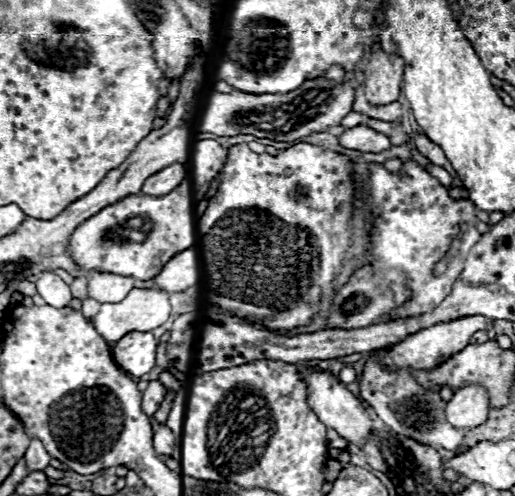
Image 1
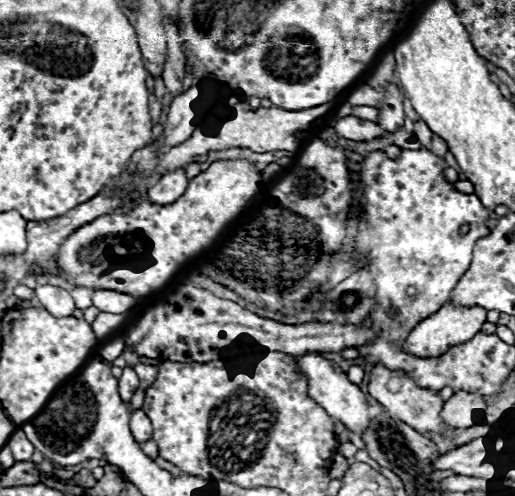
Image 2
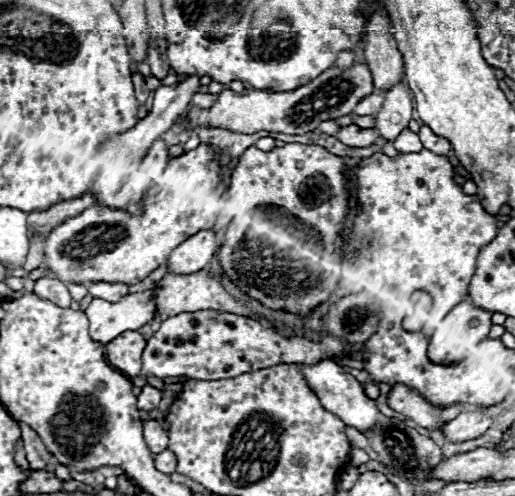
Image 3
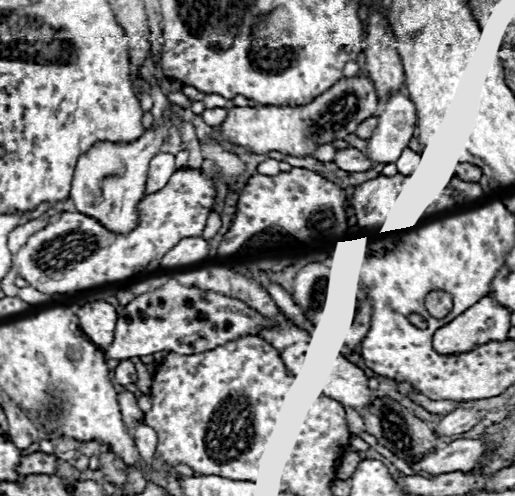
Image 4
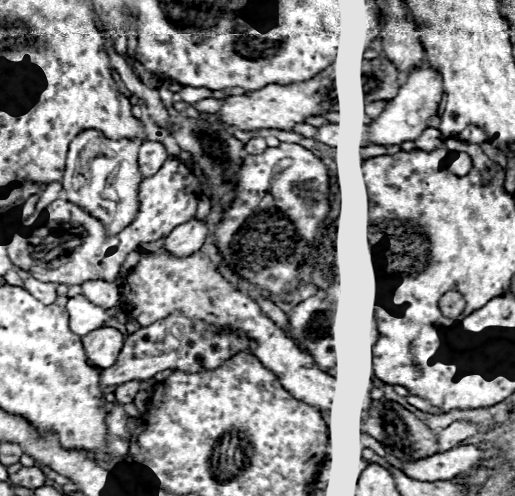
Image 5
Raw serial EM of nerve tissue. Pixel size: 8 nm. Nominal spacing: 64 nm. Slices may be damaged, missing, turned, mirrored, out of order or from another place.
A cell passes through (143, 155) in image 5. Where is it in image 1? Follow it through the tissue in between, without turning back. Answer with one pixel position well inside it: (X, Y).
(162, 183)

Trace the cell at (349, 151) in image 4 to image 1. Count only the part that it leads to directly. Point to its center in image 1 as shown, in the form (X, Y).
(365, 140)

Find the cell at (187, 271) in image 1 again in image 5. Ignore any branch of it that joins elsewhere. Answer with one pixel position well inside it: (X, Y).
(185, 239)

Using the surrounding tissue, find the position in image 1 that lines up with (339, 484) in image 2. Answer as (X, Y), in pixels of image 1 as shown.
(331, 488)

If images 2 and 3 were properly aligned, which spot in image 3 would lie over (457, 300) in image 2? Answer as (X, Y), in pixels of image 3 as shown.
(461, 306)

